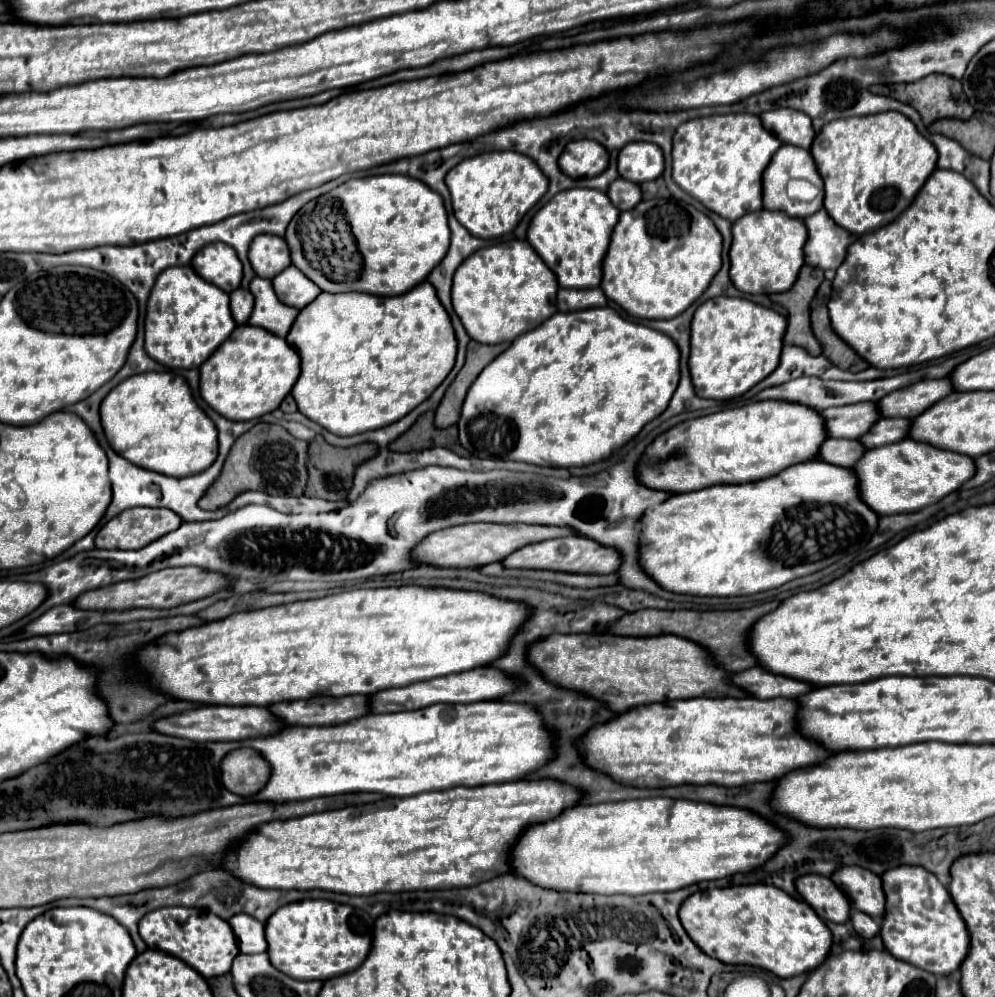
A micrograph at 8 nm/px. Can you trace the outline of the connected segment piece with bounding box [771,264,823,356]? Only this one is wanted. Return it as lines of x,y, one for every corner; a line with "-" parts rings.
805,264
791,290
771,296
773,302
785,306
787,312
789,312
785,344
801,346
809,354
815,354
815,356
819,356
823,350
821,350
821,344
817,342
817,338
811,330
809,304
811,304
811,300
813,300
821,282
823,282
823,270

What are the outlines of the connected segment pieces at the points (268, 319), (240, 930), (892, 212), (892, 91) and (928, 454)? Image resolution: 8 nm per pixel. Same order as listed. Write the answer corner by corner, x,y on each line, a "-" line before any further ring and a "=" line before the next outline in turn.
255,276
249,290
255,296
255,308
249,318
249,324
261,326
261,328
285,338
289,334
299,310
279,302
279,298
275,296
273,284
267,278
=
235,914
229,920
229,924
233,928
233,934
239,942
239,950
243,954
259,954
259,952
267,950
265,932
263,932
261,922
257,922
249,914
=
901,112
841,118
815,136
811,154
825,180
825,210
851,234
867,234
893,222
937,168
937,150
=
929,74
923,80
913,82
913,84
891,84
887,86
887,94
899,102
913,106
921,114
923,124
927,126
939,118
969,118
973,114
973,106
969,106
963,94
961,82
945,74
=
905,438
895,444
867,450
853,470
859,478
861,498
865,498
865,504
879,516
889,516
917,512
959,490
969,478
973,478
975,460
965,454
941,450
927,442

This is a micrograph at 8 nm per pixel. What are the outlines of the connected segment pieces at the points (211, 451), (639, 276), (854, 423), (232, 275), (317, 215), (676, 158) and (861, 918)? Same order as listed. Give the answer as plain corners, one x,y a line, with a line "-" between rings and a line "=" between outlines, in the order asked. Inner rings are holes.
143,372
123,380
101,402
101,422
117,454
165,476
193,476
217,460
217,428
193,400
185,378
173,372
=
669,198
669,200
645,200
633,210
621,212
621,218
613,230
613,238
603,260
601,290
607,298
617,302
623,310
637,318
675,318
687,310
711,284
713,276
721,268
723,238
713,220
697,208
=
859,402
839,408
825,408
821,410
825,418
827,430
831,438
861,438
869,432
883,414
877,408
877,402
=
213,242
199,250
191,260
193,270
207,282
219,286
227,294
241,286
243,266
231,246
223,242
=
401,174
347,180
339,188
307,202
293,216
285,234
293,264
323,292
367,292
375,296
399,296
421,284
429,270
445,258
449,238
451,230
443,198
421,180
=
725,114
695,118
681,124
673,136
673,180
703,206
719,216
735,222
745,212
761,210
761,170
769,166
769,158
781,148
781,140
761,126
761,118
755,114
=
855,910
855,912
851,914
851,922
853,922
855,932
857,932
861,938
865,938
865,940
869,940
869,938
873,938
873,936
879,934
879,924
877,924
877,920
871,918
869,914
863,914
863,912
857,912
857,910

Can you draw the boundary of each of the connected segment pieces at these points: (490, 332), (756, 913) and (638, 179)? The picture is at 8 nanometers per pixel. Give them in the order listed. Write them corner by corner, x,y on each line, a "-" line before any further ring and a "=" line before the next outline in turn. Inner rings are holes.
509,240
499,242
489,248
481,248
475,254
471,254
453,276
453,308
459,314
467,334
481,342
481,344
501,344
501,342
513,342
523,332
529,332
537,328
541,322
545,322
551,314
557,312
557,278
555,274
541,262
539,254
529,246
525,240
=
767,884
695,892
683,902
679,918
693,942
711,958
725,964
757,966
779,978
815,970
827,960
833,946
831,930
813,908
=
631,142
619,152
617,168
621,178
635,184
657,180
665,170
665,160
659,146
651,142

